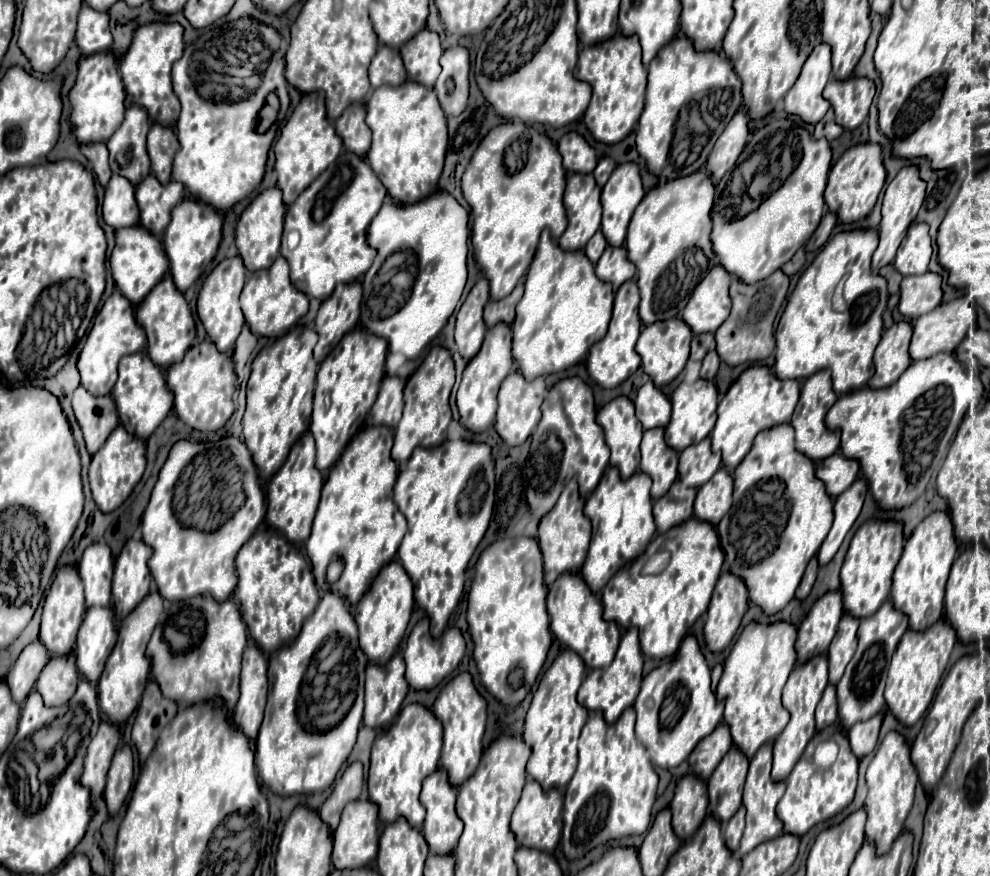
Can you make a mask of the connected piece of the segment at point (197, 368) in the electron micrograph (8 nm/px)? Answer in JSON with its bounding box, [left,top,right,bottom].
[166,342,236,432]

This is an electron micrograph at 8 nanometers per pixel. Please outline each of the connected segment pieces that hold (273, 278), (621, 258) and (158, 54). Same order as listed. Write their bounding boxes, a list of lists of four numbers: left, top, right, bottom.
[[240,256,308,338],[596,246,636,290],[120,24,184,126]]

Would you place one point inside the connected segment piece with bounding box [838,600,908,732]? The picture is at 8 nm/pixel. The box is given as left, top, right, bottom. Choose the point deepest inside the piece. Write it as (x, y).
(861, 691)

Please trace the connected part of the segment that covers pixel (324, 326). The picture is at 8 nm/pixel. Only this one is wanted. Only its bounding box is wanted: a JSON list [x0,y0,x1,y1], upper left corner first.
[314,282,362,364]

